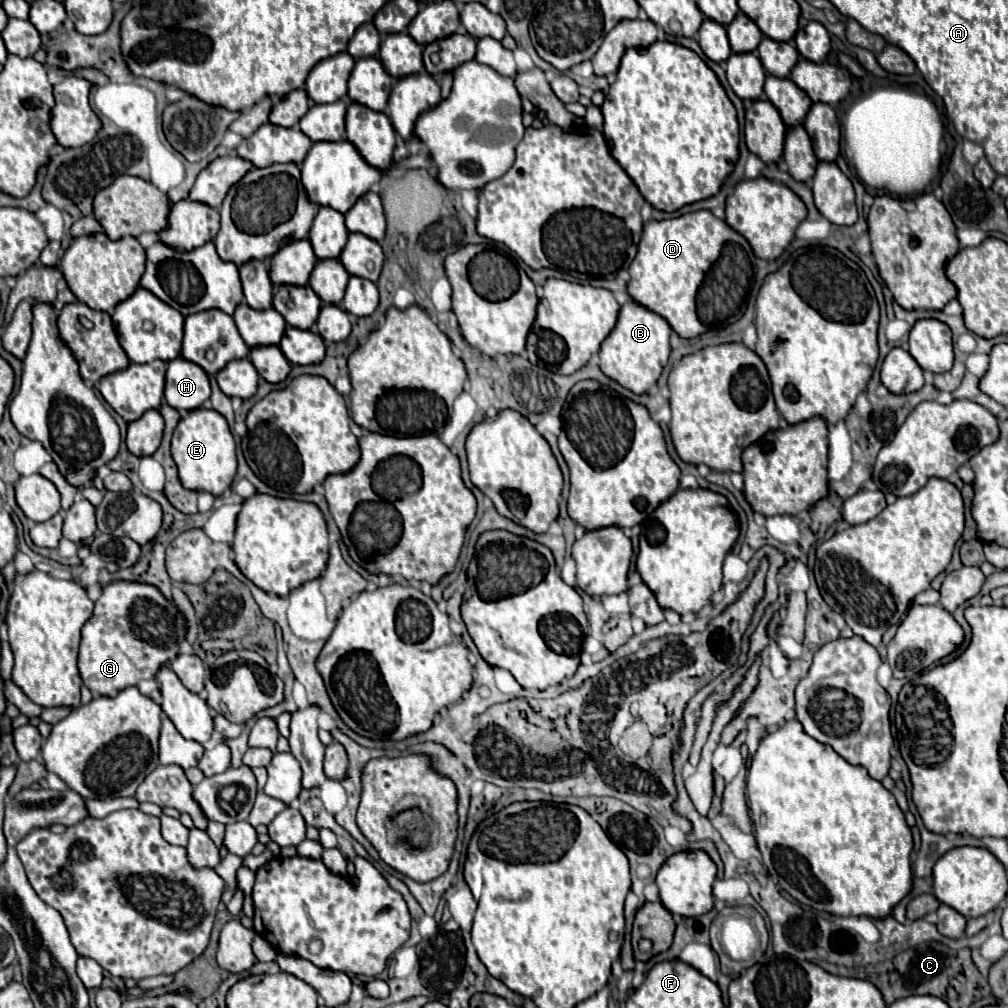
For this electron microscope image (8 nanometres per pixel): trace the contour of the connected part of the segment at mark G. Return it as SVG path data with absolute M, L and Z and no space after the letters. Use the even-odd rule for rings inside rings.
M113 580L103 586L99 600L95 602L93 616L81 628L81 650L79 650L79 672L83 684L91 692L99 692L101 696L115 696L127 686L139 684L139 680L153 678L159 668L169 666L169 662L179 654L179 642L187 634L187 620L179 614L179 608L173 600L165 598L161 590L153 584L143 582L127 582Z

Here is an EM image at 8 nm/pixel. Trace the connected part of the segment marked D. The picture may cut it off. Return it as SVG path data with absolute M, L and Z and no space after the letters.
M709 210L689 212L669 220L645 222L639 252L629 266L629 296L645 308L663 316L679 336L693 338L703 334L707 328L697 318L695 296L705 272L719 258L725 242L739 242L737 244L754 262L756 256L745 238L737 234L725 220L713 216Z

